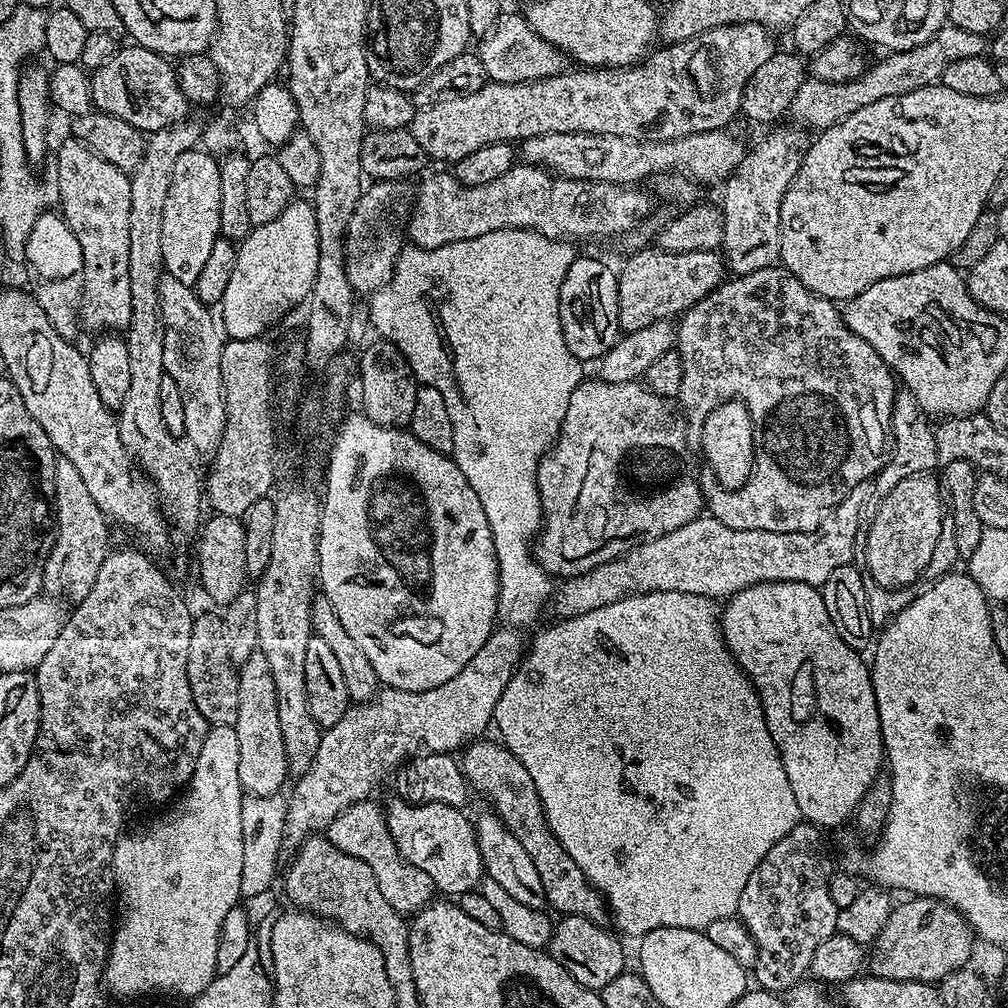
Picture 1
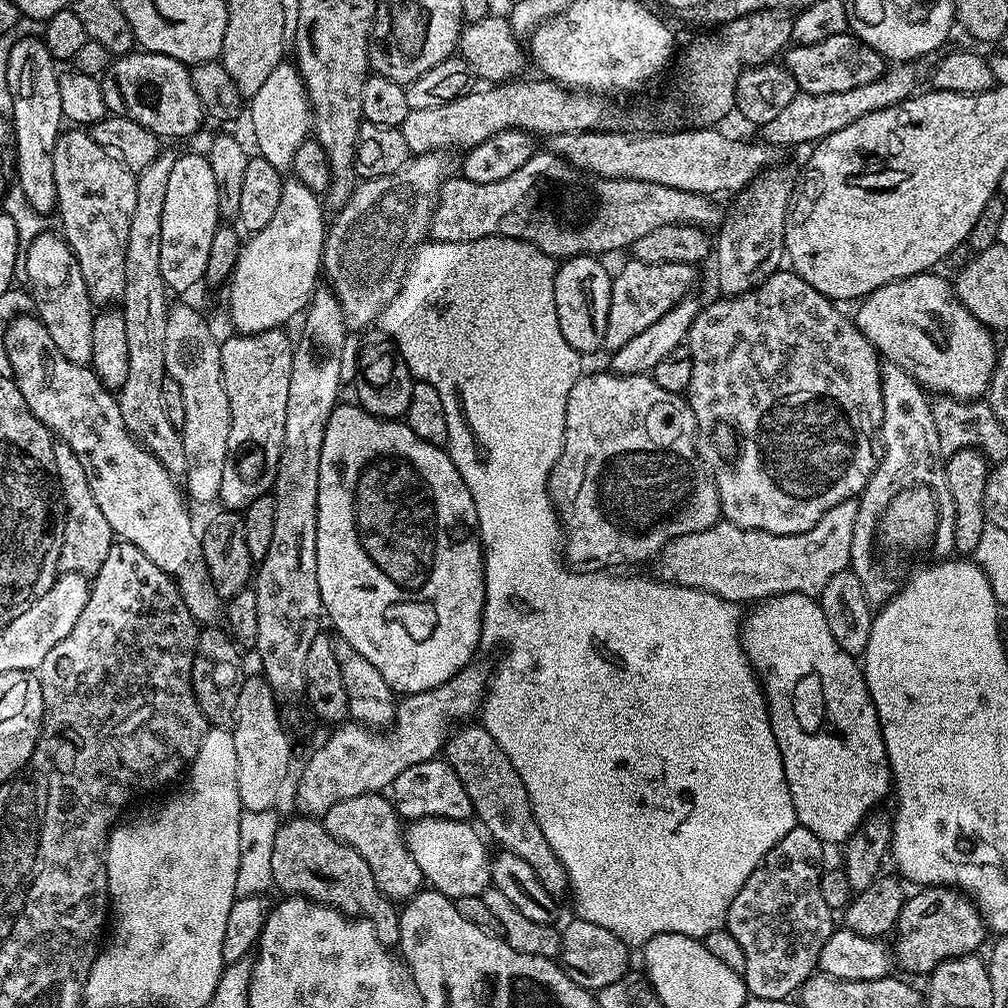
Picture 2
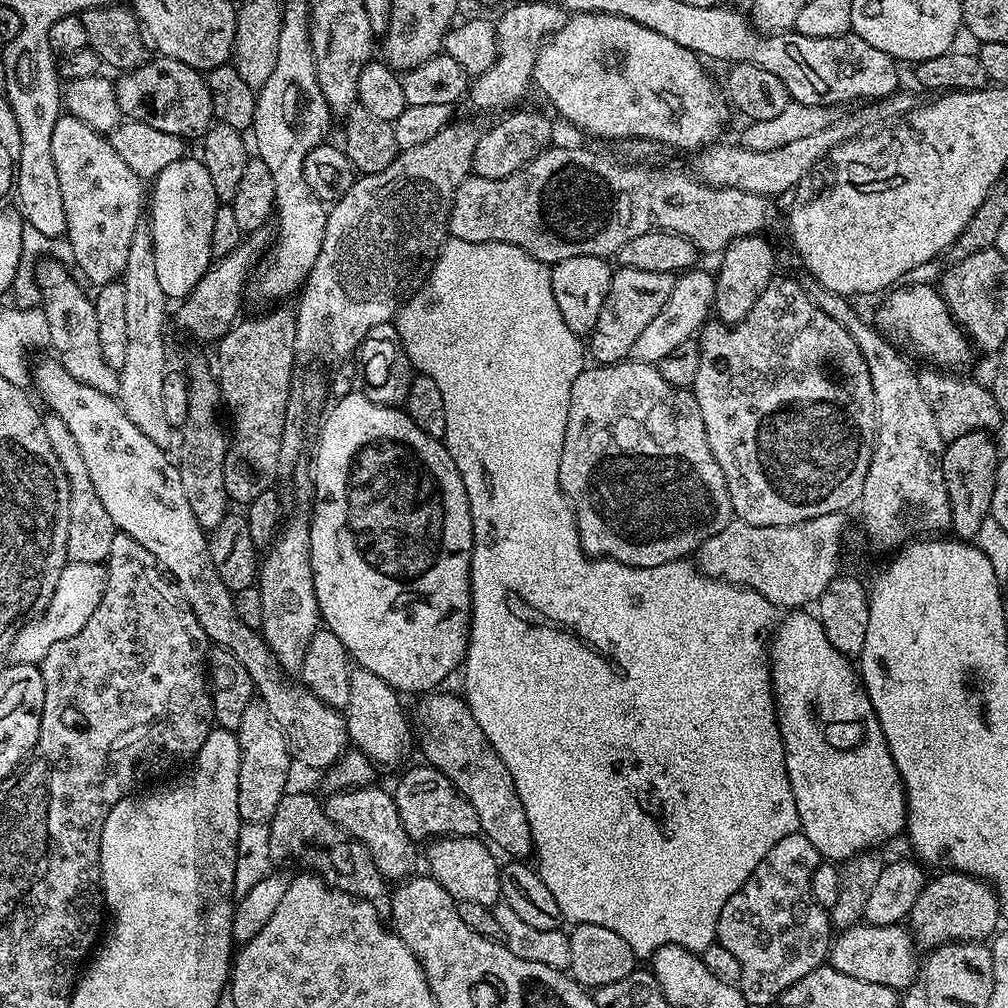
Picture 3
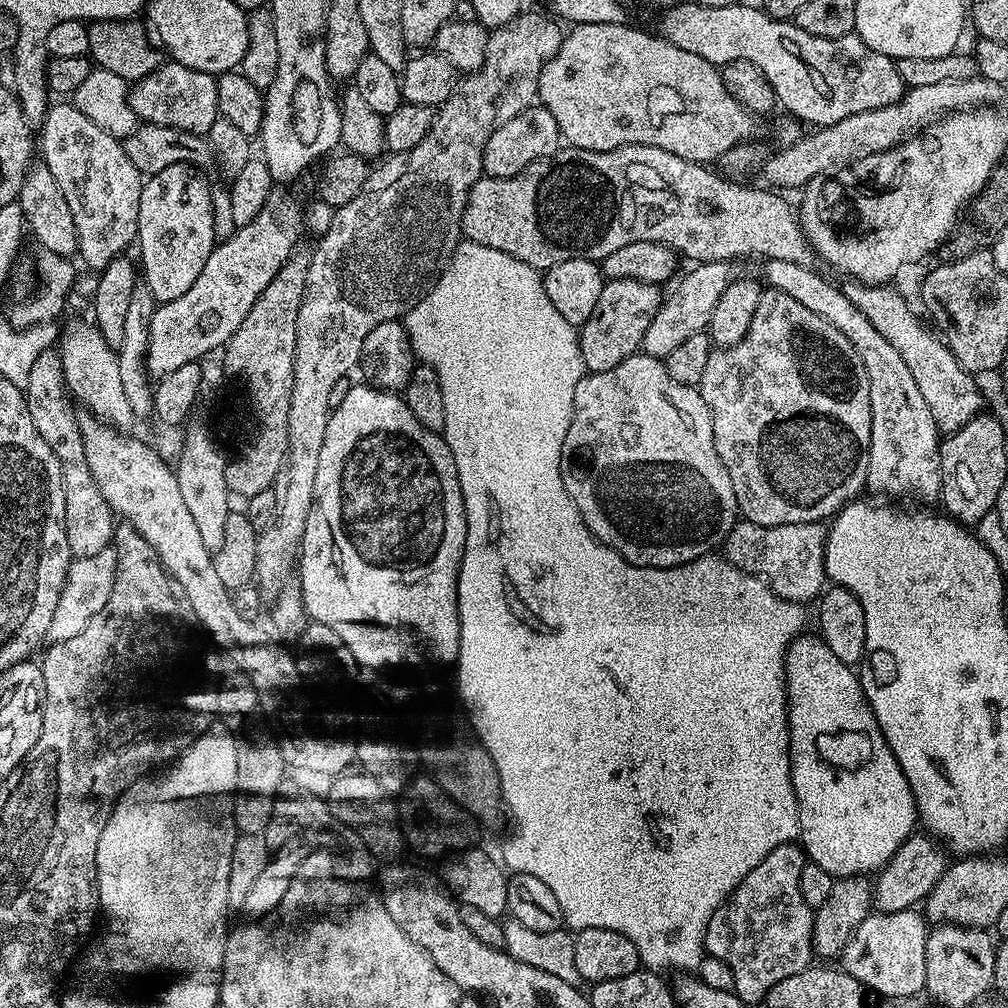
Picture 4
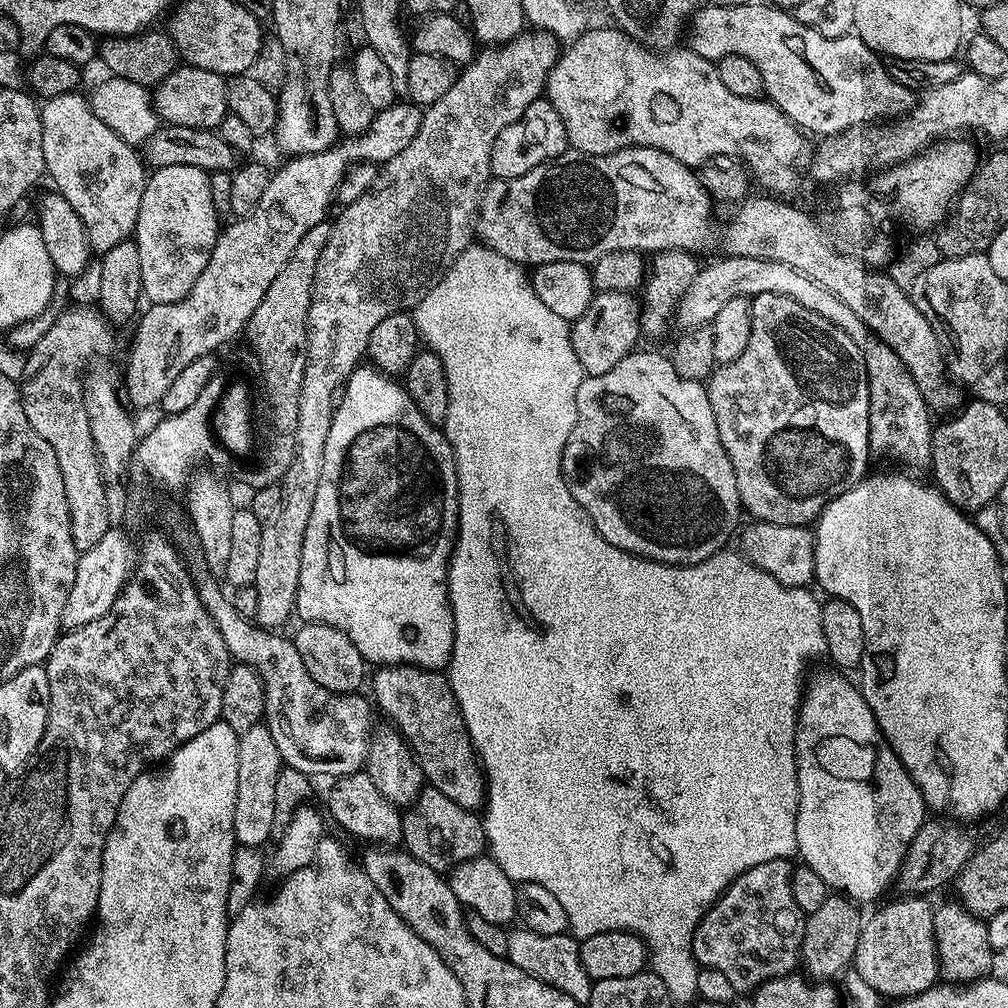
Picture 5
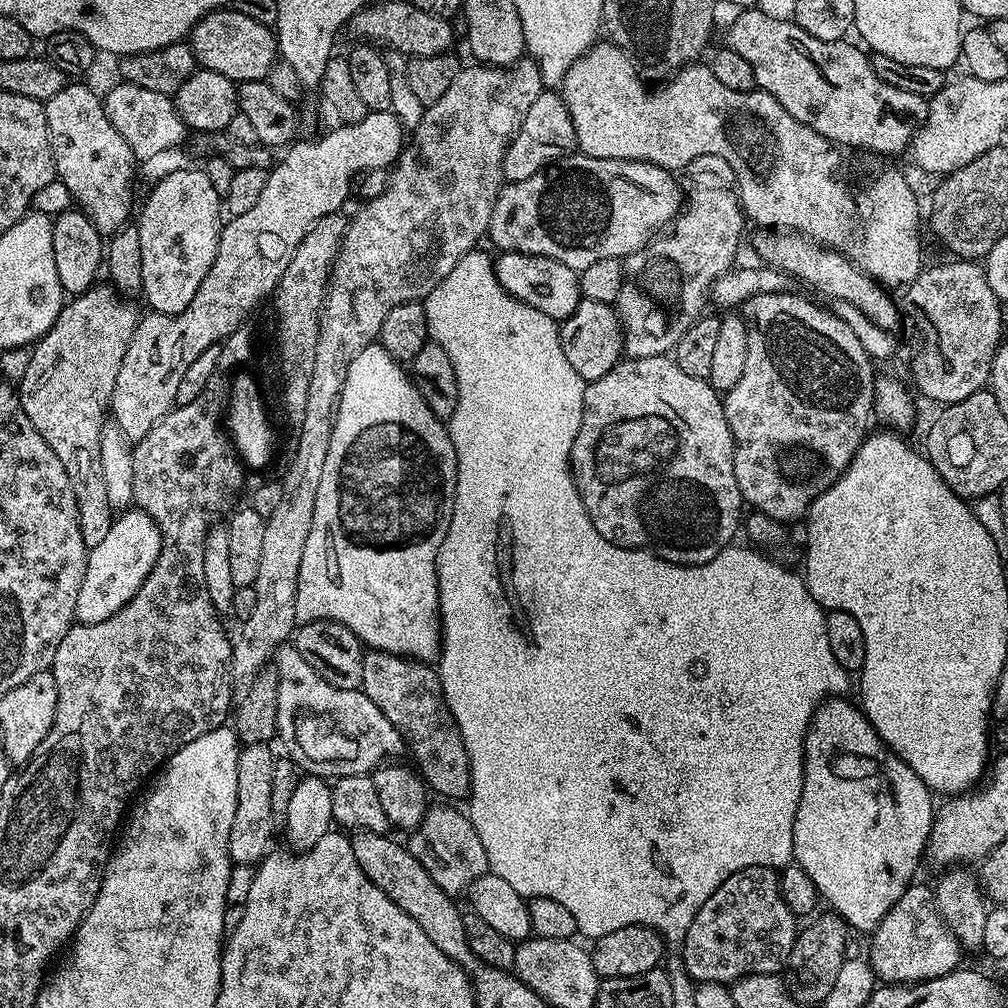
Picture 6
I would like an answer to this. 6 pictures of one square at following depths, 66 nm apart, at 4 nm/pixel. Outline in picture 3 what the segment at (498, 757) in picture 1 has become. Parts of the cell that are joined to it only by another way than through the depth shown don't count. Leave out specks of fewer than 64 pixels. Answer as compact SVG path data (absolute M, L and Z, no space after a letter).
M445 690L425 692L416 704L414 720L418 725L418 748L424 751L429 765L439 768L446 778L450 778L457 790L474 806L478 814L480 831L497 849L509 852L512 858L528 858L533 855L530 822L526 822L526 810L522 810L522 800L506 770L506 762L498 758L494 746L482 734L482 726L474 722L474 714L467 700Z

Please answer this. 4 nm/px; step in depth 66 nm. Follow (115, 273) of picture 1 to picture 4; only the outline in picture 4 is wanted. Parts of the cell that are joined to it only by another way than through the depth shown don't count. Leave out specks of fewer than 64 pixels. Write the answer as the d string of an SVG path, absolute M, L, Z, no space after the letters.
M56 102L44 113L42 125L38 130L38 152L44 155L43 167L58 178L58 187L66 194L66 203L70 206L70 214L74 214L74 224L78 234L78 256L84 259L93 270L99 270L114 258L125 255L128 247L133 247L138 226L138 202L144 189L144 180L140 171L130 162L123 143L114 139L102 126L90 122L82 110L78 110L71 102Z

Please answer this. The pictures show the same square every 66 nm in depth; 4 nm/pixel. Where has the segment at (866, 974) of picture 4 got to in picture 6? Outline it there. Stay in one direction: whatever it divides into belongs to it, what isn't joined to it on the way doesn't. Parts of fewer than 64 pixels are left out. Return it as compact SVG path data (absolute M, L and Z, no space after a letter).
M919 882L909 884L907 890L898 898L898 902L884 916L875 932L871 933L872 945L868 948L866 959L872 966L872 972L881 985L886 984L917 984L920 980L942 978L942 974L950 974L954 969L961 967L962 949L954 934L942 922L936 909L936 898L931 887L928 888Z

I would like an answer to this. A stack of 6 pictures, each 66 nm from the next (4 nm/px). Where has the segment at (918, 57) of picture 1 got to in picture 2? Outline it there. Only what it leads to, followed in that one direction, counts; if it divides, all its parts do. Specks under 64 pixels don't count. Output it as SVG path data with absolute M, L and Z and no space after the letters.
M912 62L897 63L874 82L868 82L866 86L854 86L854 90L842 90L842 94L810 94L797 91L796 96L790 98L790 103L776 117L759 125L758 132L764 135L761 136L763 143L769 146L808 143L811 145L813 142L825 140L827 136L834 134L834 130L842 130L842 126L850 126L850 122L874 110L882 110L886 106L894 106L909 99L917 91L916 83L920 80L920 72L916 67Z

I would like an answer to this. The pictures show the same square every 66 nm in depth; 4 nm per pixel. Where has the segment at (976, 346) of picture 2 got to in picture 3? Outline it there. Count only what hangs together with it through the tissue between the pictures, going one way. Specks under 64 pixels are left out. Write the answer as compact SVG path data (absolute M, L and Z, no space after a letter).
M912 284L909 288L904 287L893 287L883 297L884 305L880 308L878 321L880 331L897 345L909 344L918 355L925 356L937 369L960 370L956 368L962 367L971 358L974 348L964 329L953 318L944 297L933 285L932 288L928 284Z

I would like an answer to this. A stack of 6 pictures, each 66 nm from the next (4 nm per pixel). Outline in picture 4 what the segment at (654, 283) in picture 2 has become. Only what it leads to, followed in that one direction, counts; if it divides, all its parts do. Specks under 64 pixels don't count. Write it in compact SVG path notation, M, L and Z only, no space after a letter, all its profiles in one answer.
M634 278L608 280L602 294L598 294L598 306L594 314L579 325L580 349L584 367L588 372L601 372L618 366L628 356L637 355L643 345L644 335L654 322L662 303L661 285L650 282L638 282Z

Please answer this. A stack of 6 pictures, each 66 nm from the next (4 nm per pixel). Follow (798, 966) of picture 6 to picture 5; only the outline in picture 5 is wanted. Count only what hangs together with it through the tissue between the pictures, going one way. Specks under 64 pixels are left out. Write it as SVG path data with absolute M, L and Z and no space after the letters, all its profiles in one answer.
M830 894L826 898L826 902L822 902L822 906L818 906L818 910L807 913L799 963L813 981L835 981L837 979L835 976L839 977L855 961L856 947L862 927L862 915L860 916L859 911L861 912L861 909L847 896Z

